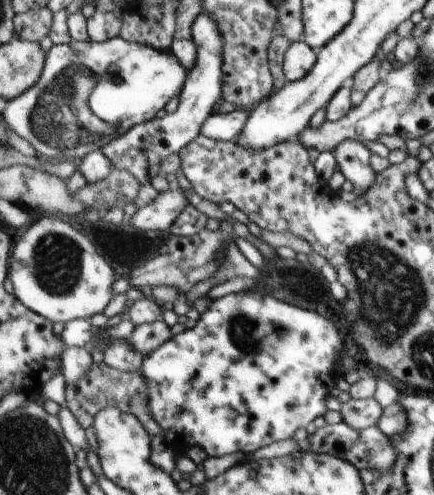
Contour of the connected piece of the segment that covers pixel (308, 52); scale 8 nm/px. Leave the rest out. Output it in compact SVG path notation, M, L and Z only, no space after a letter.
M305 40L296 41L287 52L285 71L291 82L305 79L316 66L319 52Z

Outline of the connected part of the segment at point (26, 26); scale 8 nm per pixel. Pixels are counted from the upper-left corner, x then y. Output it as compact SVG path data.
M48 7L17 13L15 18L17 34L28 41L42 42L51 36L54 21L55 12Z

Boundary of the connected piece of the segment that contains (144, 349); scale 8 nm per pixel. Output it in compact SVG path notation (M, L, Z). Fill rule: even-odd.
M164 319L140 325L129 338L133 347L146 356L155 353L163 344L174 336L172 327L168 326Z

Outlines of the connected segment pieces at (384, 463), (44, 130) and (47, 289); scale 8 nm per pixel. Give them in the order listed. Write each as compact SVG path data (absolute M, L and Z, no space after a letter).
M346 422L328 425L317 428L314 434L309 435L302 441L298 441L298 444L301 447L301 451L332 453L333 455L346 458L348 461L354 461L360 471L362 469L378 469L386 473L388 469L394 468L394 464L398 460L398 452L395 450L394 444L376 426L357 431Z
M122 36L106 42L74 40L70 44L56 45L48 53L40 82L26 94L8 102L3 117L11 130L36 148L38 155L44 154L51 161L83 159L135 126L156 119L160 110L181 96L188 79L189 70L173 50L164 51L149 44L127 41Z
M44 217L26 228L26 236L16 244L11 254L10 278L13 281L16 296L32 310L43 314L52 322L70 322L76 319L90 319L96 314L104 314L116 298L116 270L110 262L98 252L98 247L84 232L80 232L70 221L64 218Z

